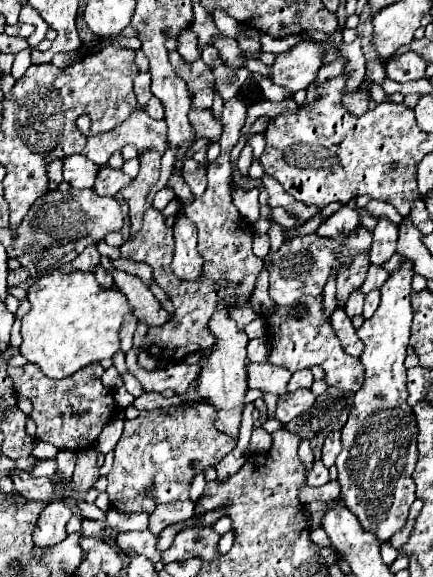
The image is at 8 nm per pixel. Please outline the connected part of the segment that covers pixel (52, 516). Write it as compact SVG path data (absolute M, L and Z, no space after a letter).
M50 501L40 513L34 529L34 543L38 547L52 547L66 539L66 523L72 517L72 509L62 501Z

